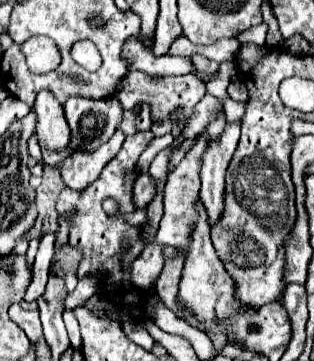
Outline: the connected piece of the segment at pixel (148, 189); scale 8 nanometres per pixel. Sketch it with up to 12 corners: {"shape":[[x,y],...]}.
{"shape":[[148,174],[134,184],[134,202],[144,208],[156,196],[156,182]]}

